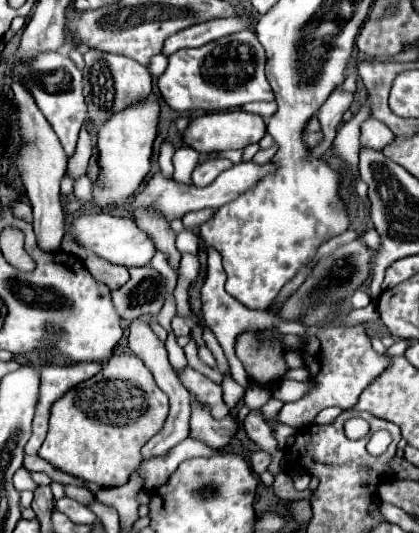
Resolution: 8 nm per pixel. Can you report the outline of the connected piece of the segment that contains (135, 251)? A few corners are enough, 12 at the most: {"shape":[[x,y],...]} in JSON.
{"shape":[[83,213],[67,233],[107,261],[143,267],[157,253],[135,219]]}

